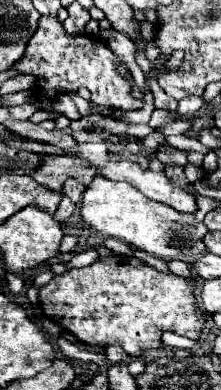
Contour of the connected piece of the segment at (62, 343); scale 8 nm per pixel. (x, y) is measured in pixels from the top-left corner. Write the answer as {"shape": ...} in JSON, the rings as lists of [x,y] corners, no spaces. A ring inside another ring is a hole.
{"shape":[[[60,336],[58,338],[57,345],[62,354],[70,359],[78,359],[85,363],[93,362],[100,367],[103,366],[106,362],[106,357],[103,354],[78,348],[77,346],[66,340],[63,336]]]}

